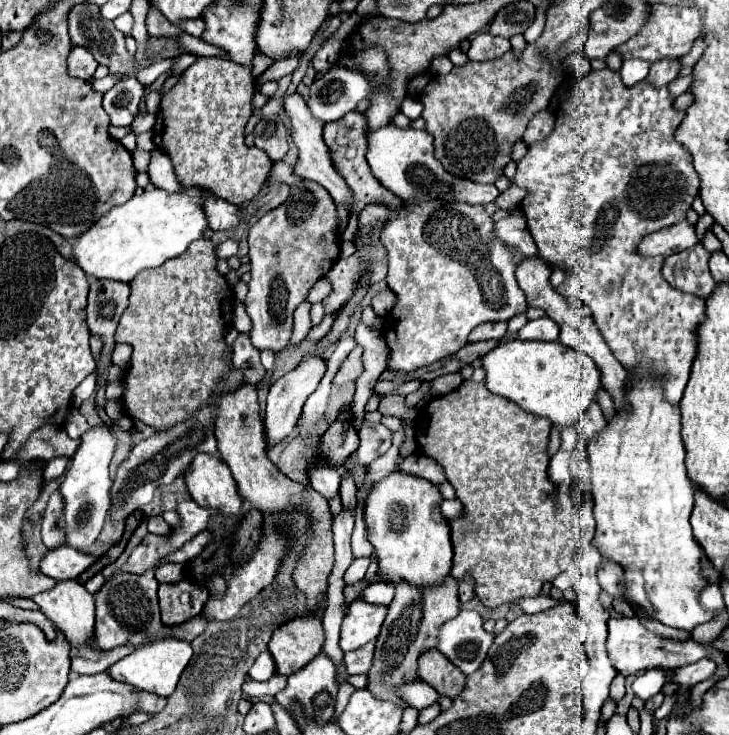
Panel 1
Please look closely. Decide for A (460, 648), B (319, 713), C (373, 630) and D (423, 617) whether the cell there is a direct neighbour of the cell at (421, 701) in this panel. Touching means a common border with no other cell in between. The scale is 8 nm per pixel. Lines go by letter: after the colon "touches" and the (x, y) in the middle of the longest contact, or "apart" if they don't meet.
A: apart
B: apart
C: apart
D: touches (398, 695)

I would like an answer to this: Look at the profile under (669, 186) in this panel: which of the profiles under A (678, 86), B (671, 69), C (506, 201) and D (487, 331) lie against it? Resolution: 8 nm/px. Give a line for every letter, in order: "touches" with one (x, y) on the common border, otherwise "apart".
A: touches (669, 92)
B: touches (654, 85)
C: touches (525, 192)
D: apart

